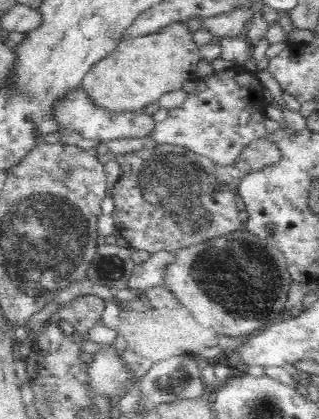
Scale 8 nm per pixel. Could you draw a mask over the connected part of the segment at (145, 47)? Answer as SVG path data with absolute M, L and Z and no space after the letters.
M173 24L169 28L163 28L158 34L139 36L137 39L122 39L115 52L95 64L91 72L85 76L82 83L82 90L89 103L99 111L109 113L109 115L119 115L121 113L143 113L149 104L159 103L159 99L167 92L183 88L185 82L197 79L194 69L197 68L199 60L202 60L200 49L193 42L187 24Z

